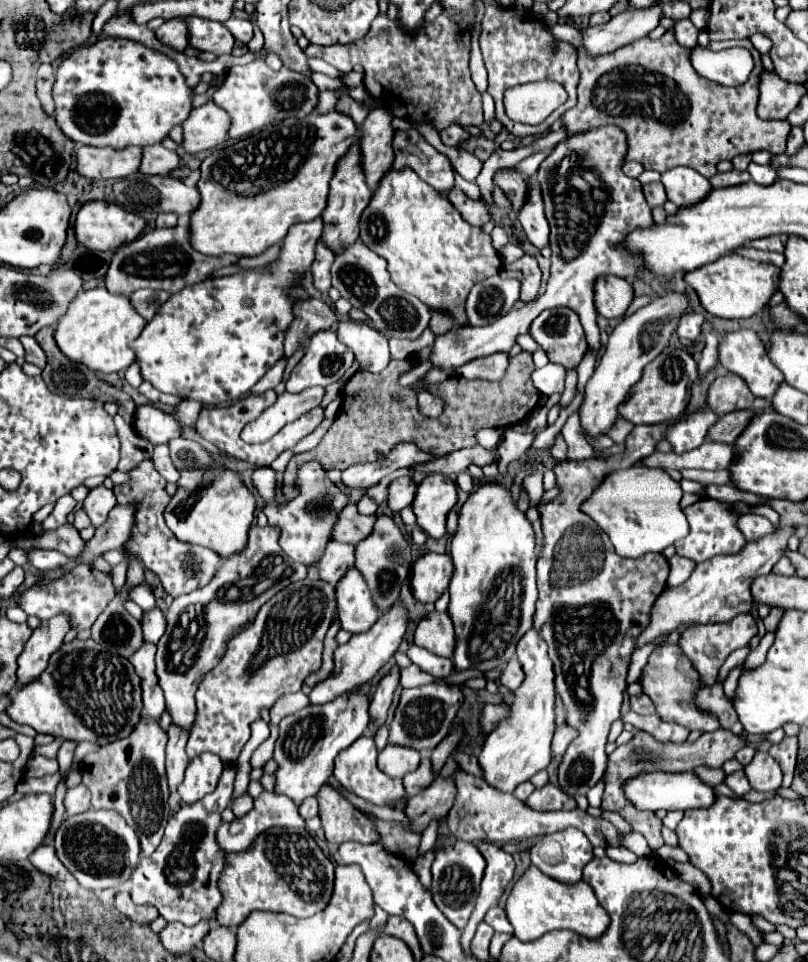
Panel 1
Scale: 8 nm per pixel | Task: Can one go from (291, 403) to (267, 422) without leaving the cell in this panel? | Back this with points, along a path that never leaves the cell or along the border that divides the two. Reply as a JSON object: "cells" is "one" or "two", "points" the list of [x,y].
{"cells":"one","points":[[277,410]]}

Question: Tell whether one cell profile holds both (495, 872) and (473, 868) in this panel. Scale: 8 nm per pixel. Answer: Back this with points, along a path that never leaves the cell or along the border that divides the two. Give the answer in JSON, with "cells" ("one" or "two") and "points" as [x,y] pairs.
{"cells":"two","points":[[461,931],[467,925],[475,909],[476,899],[480,892],[480,883],[486,868],[486,860],[481,852],[477,850],[475,843]]}

